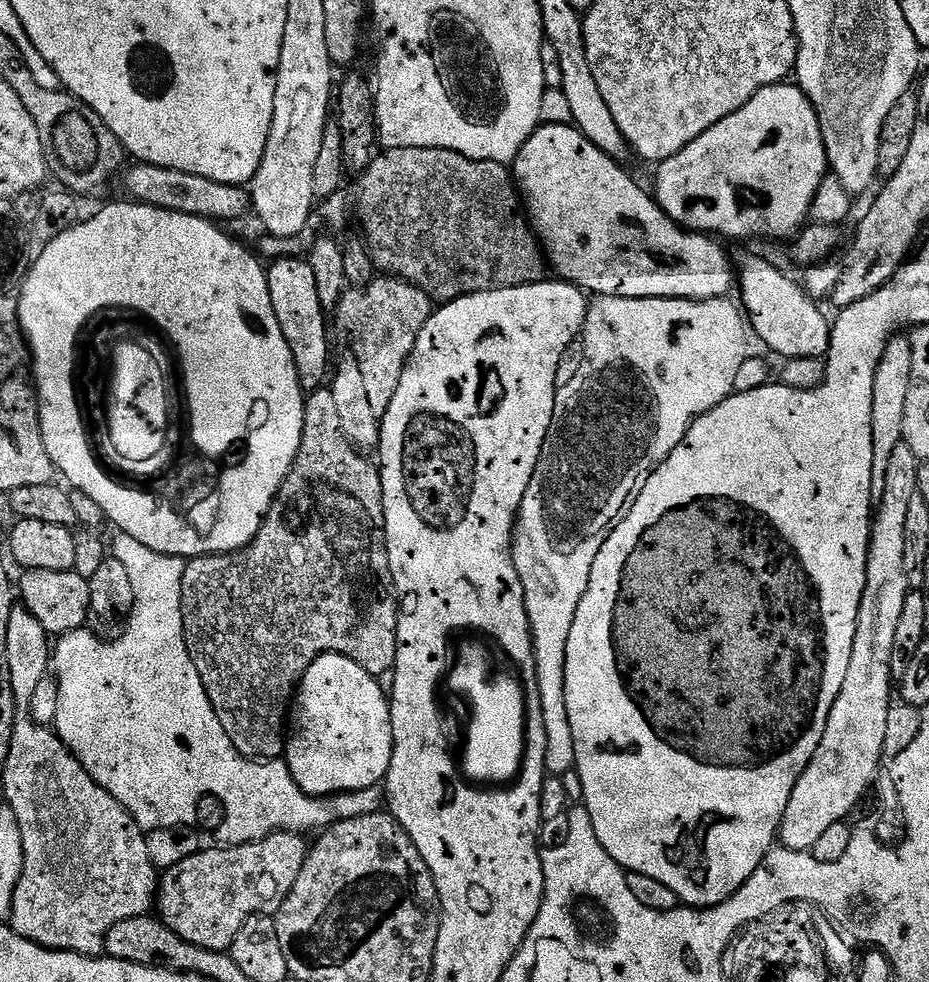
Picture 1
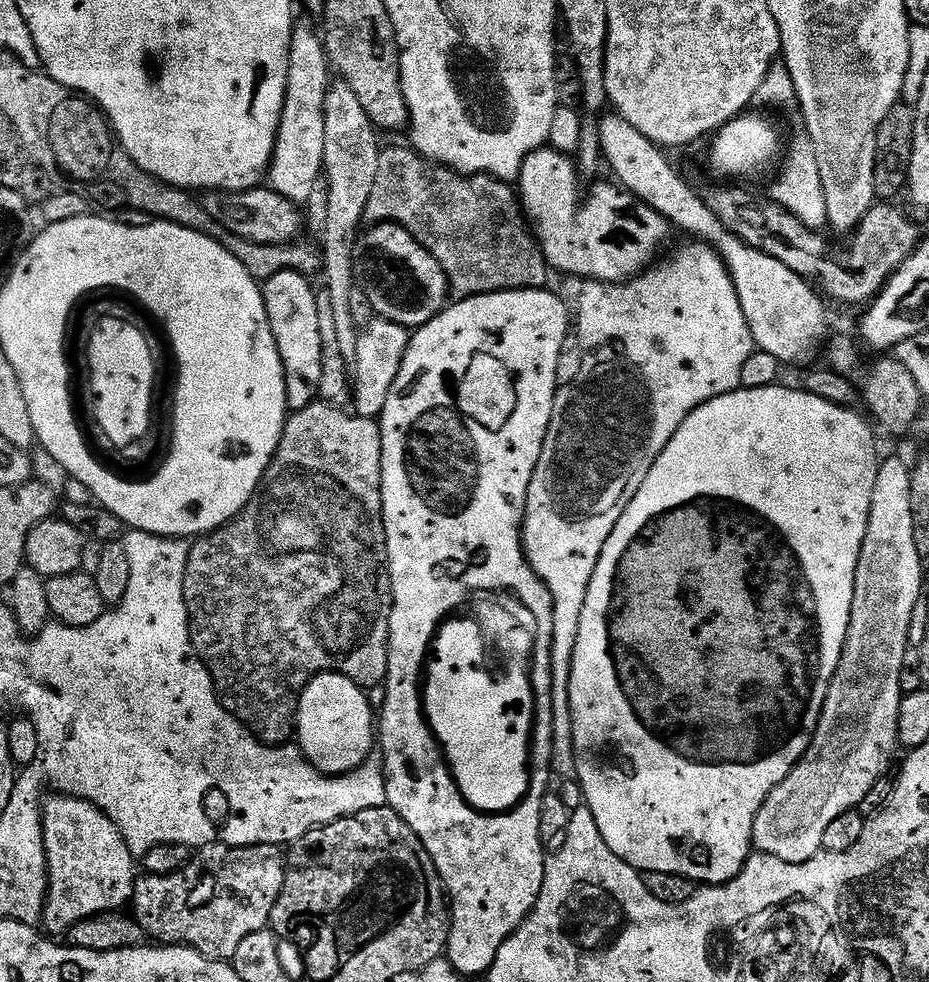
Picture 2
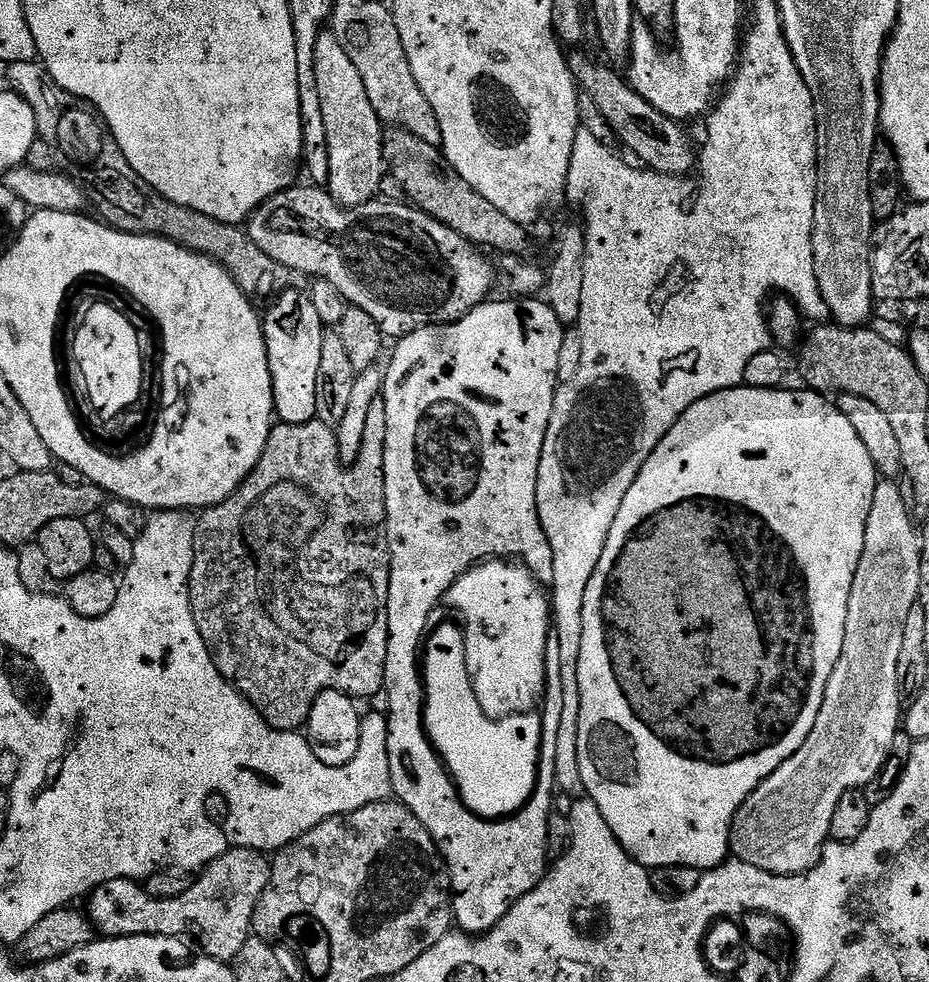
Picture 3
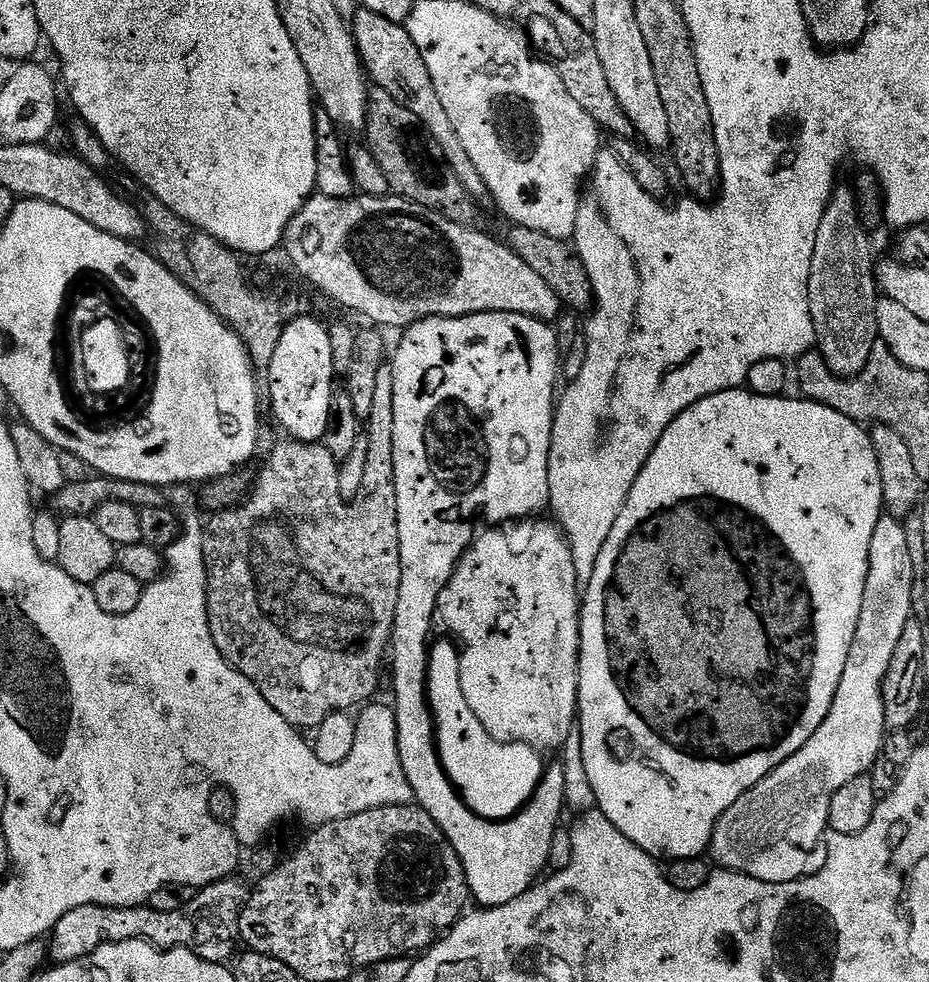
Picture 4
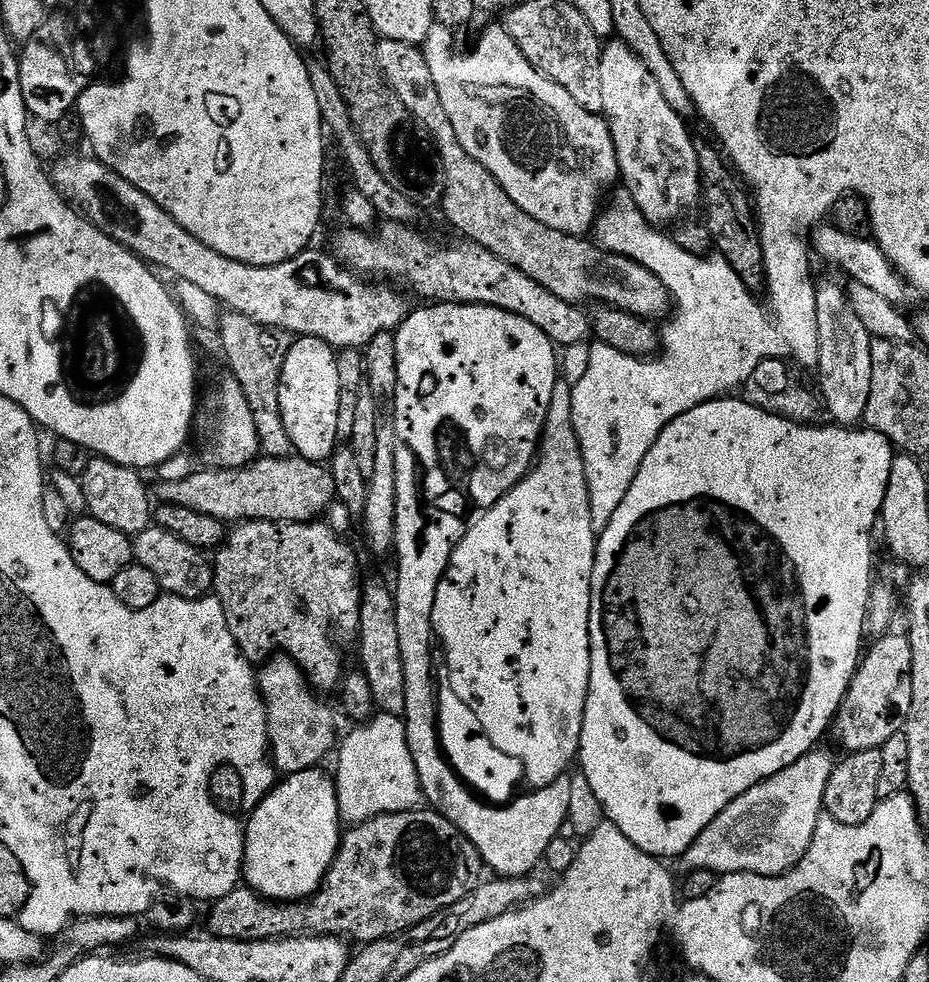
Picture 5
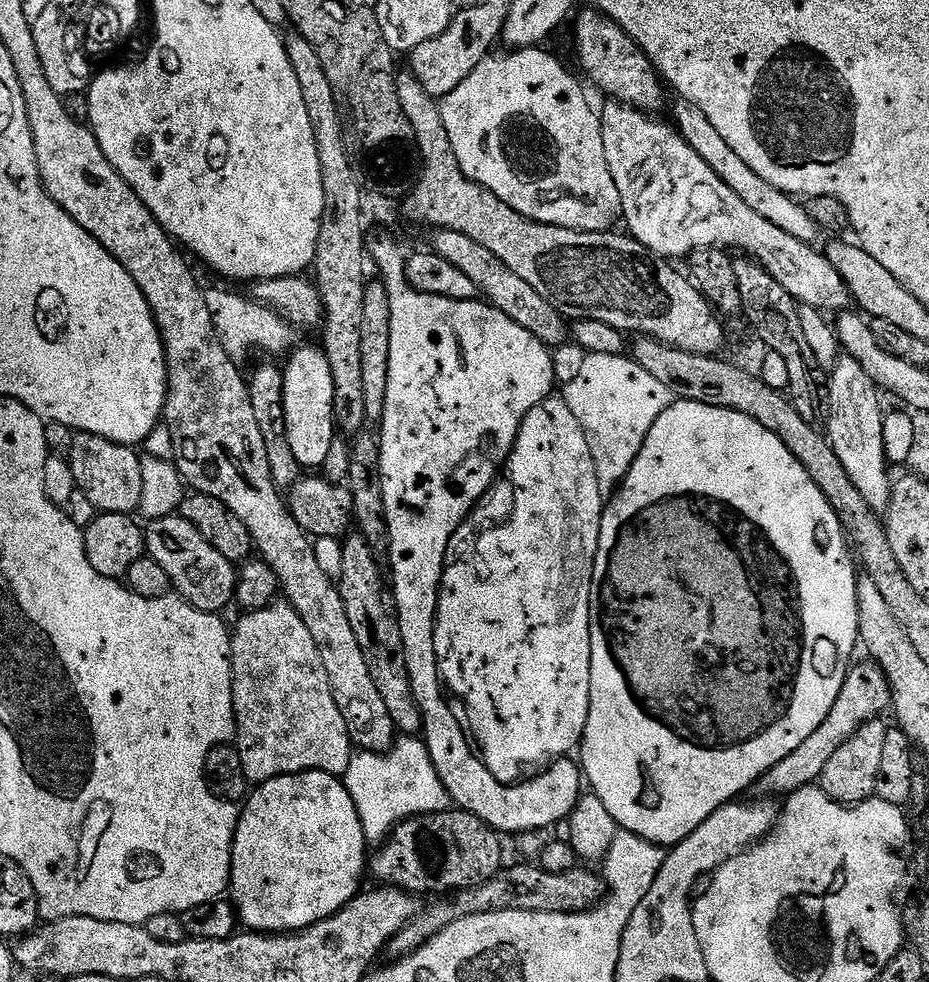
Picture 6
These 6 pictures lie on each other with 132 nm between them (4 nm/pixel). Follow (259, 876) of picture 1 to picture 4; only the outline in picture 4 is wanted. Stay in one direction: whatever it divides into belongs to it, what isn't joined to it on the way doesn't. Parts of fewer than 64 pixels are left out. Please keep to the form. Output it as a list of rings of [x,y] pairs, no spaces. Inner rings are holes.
[[[237,878],[219,880],[213,884],[207,884],[195,893],[191,901],[181,906],[180,909],[159,913],[147,906],[138,908],[115,908],[114,906],[77,906],[70,910],[70,914],[62,914],[50,933],[48,955],[53,965],[69,964],[75,960],[81,960],[94,950],[98,950],[103,944],[117,944],[118,942],[130,942],[131,940],[144,940],[156,948],[185,948],[198,958],[202,958],[211,964],[224,964],[233,959],[238,948],[240,938],[240,919],[244,904],[250,895],[249,889],[244,889],[244,884]]]

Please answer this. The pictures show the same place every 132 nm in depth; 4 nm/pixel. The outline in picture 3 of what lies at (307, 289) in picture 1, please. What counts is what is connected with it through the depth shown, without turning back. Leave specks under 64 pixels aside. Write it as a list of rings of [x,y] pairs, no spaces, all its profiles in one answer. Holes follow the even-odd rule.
[[[285,290],[271,301],[272,305],[268,308],[268,313],[265,311],[262,316],[262,323],[264,325],[264,341],[266,342],[266,350],[268,351],[268,365],[271,368],[272,374],[272,407],[275,415],[278,417],[281,424],[308,424],[316,420],[316,407],[318,406],[318,366],[322,362],[322,342],[324,341],[324,333],[326,327],[319,318],[318,313],[314,310],[314,302],[311,295],[307,291],[301,290]]]

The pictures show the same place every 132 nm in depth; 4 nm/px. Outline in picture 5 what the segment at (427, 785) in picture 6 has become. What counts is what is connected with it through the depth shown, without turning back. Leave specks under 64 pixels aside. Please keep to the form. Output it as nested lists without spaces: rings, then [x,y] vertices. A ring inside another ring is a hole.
[[[385,712],[373,715],[370,722],[360,728],[360,792],[348,788],[348,780],[337,775],[336,793],[340,818],[345,825],[372,820],[375,816],[385,816],[391,812],[411,812],[422,804],[420,775],[414,766],[414,754],[410,754],[408,731],[403,719]]]

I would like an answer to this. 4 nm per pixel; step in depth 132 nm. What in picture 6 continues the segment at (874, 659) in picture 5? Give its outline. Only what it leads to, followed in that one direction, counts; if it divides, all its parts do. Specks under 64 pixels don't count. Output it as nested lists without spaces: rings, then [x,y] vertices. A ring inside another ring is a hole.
[[[864,658],[861,664],[853,663],[834,706],[830,706],[830,714],[826,714],[826,722],[822,722],[822,726],[818,726],[818,730],[814,730],[814,734],[794,750],[794,754],[786,754],[778,766],[770,766],[770,770],[756,781],[755,791],[760,791],[764,798],[787,798],[807,784],[816,784],[822,770],[826,770],[826,762],[830,762],[831,755],[842,746],[842,742],[846,742],[846,738],[853,736],[866,722],[883,717],[883,712],[887,713],[891,707],[892,691],[881,668],[871,658]]]

